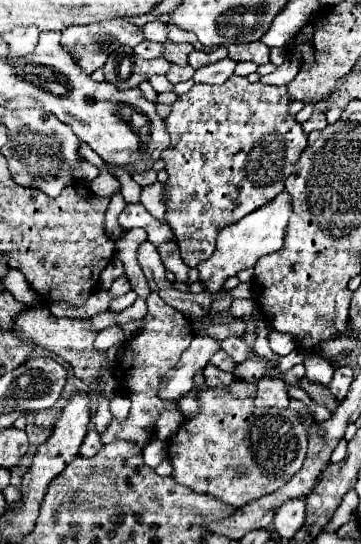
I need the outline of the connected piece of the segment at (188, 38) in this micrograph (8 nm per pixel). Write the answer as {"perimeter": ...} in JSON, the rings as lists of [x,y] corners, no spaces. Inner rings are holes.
{"perimeter":[[[167,24],[168,38],[176,43],[191,43],[197,50],[205,50],[205,47],[196,39],[192,32],[180,30],[174,24]]]}

